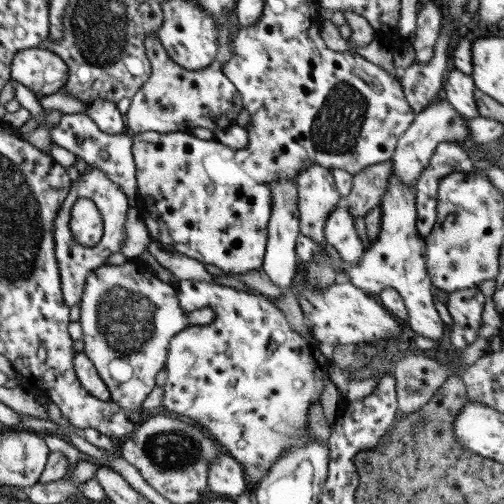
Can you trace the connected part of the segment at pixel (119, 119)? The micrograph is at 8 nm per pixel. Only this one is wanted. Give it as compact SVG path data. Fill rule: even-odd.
M96 98L95 101L89 102L85 113L106 134L117 135L127 132L125 115L118 111L114 101L107 98Z

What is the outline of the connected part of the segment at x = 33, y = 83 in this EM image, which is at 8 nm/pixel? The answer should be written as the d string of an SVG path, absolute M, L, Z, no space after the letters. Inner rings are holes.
M39 46L18 51L8 67L12 81L29 88L38 97L59 92L69 77L69 66L54 50Z

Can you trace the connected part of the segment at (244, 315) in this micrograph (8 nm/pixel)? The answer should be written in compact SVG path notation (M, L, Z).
M179 280L175 283L175 289L178 294L178 303L180 308L185 312L196 312L204 308L210 308L215 312L216 318L206 325L188 325L184 330L181 330L170 341L168 356L166 360L166 376L167 383L163 385L164 396L162 401L163 408L171 412L172 416L187 419L206 427L210 436L215 439L225 452L231 454L243 466L245 474L250 476L250 480L256 483L272 468L272 465L279 460L283 454L295 446L300 448L309 442L309 433L307 427L308 408L315 402L319 402L320 395L324 392L324 386L331 382L331 377L328 370L332 364L331 360L325 357L321 352L318 352L316 347L313 347L307 338L298 334L287 321L285 313L278 309L274 303L270 302L269 298L254 291L252 287L248 287L247 292L227 288L226 286L212 283L200 282L199 280Z

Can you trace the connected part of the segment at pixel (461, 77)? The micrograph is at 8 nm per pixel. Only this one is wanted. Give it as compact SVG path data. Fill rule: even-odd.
M451 66L445 77L441 93L443 97L465 118L476 118L480 111L474 98L475 82Z

